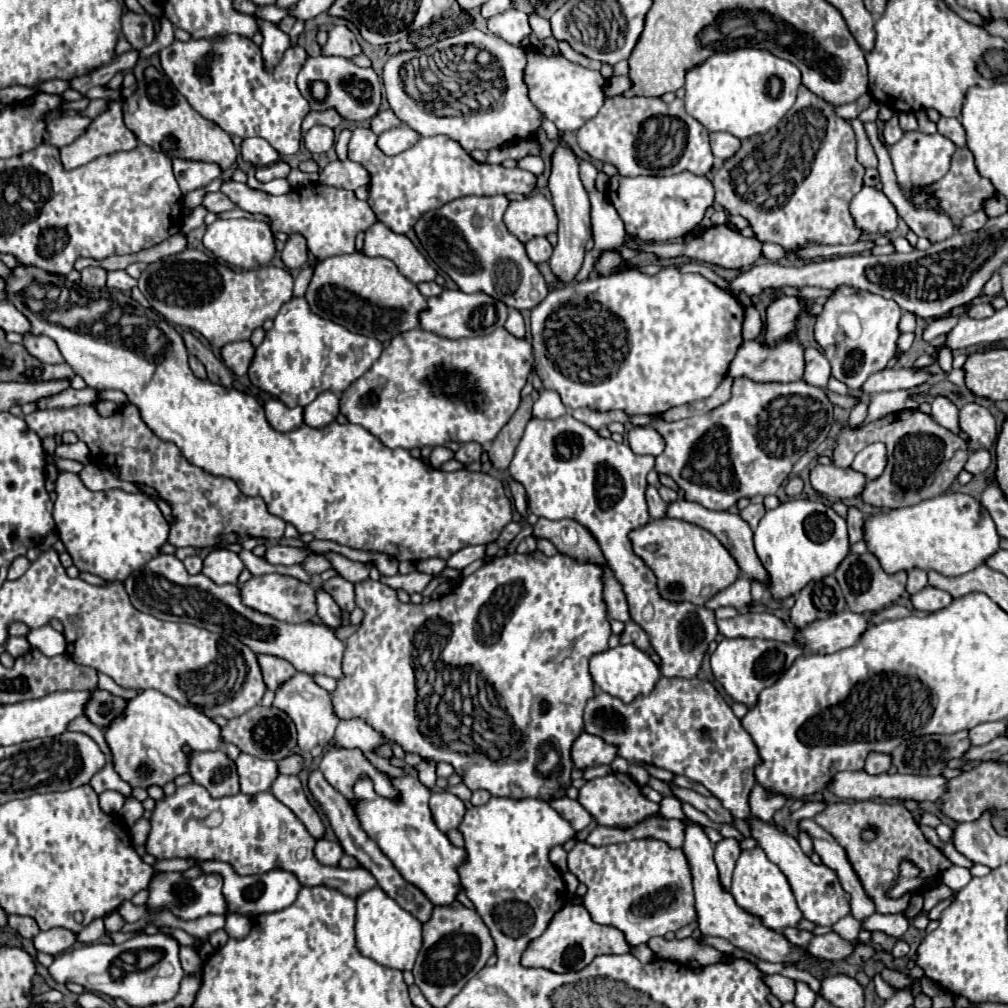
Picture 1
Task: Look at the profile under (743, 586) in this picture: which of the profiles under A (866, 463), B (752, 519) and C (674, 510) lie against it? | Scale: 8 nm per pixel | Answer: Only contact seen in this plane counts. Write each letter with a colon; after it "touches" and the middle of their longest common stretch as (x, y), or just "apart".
A: apart
B: apart
C: touches (746, 576)

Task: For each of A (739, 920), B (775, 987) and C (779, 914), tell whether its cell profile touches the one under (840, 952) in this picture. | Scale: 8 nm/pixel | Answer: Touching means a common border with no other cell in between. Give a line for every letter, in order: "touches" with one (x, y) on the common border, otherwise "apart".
A: touches (807, 955)
B: apart
C: apart

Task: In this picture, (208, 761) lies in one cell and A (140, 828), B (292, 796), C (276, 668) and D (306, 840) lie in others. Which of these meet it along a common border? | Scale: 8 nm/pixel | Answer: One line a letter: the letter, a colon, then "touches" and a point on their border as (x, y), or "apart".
A: apart
B: apart
C: apart
D: touches (210, 794)

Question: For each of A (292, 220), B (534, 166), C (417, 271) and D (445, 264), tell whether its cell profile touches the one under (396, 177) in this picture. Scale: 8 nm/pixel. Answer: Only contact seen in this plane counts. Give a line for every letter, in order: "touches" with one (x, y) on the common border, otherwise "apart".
A: touches (372, 210)
B: touches (525, 169)
C: touches (390, 228)
D: touches (455, 199)

